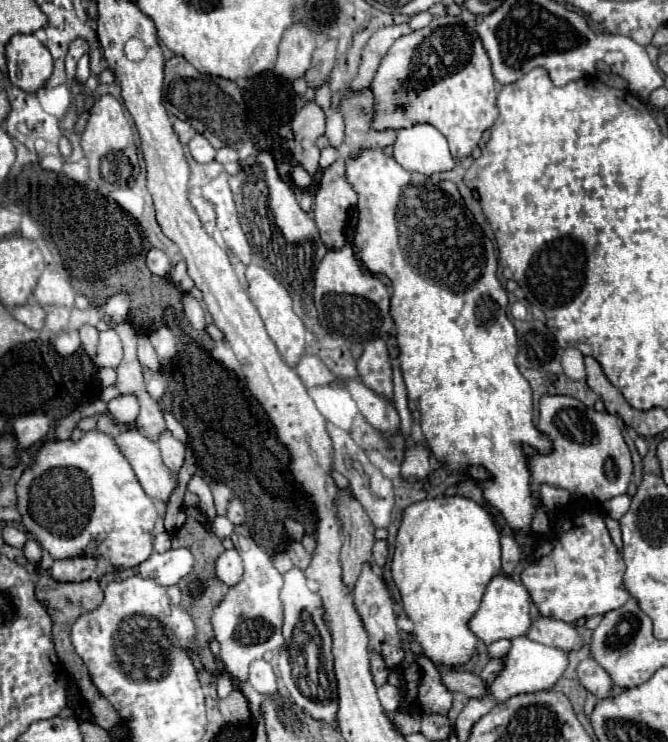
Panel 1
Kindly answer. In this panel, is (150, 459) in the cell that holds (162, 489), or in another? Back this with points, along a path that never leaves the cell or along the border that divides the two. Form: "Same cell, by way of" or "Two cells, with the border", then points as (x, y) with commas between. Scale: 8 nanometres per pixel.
Same cell, by way of (160, 474)

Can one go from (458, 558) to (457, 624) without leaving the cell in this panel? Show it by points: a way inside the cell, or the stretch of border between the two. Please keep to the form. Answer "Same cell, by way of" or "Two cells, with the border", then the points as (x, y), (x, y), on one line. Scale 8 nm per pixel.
Same cell, by way of (453, 614)

